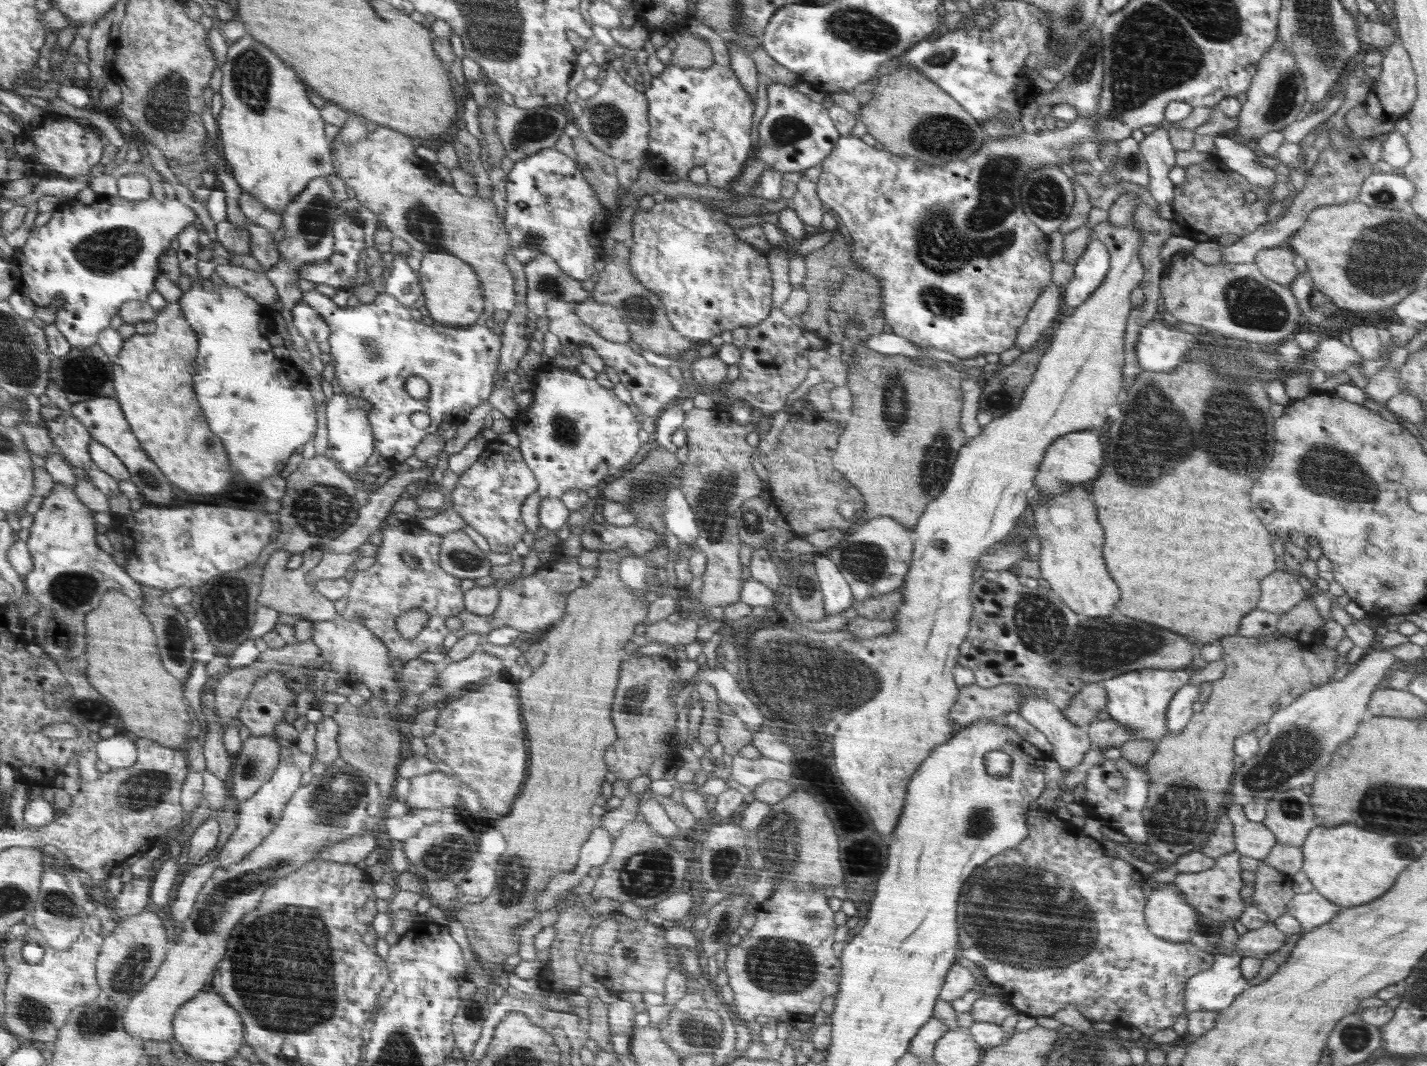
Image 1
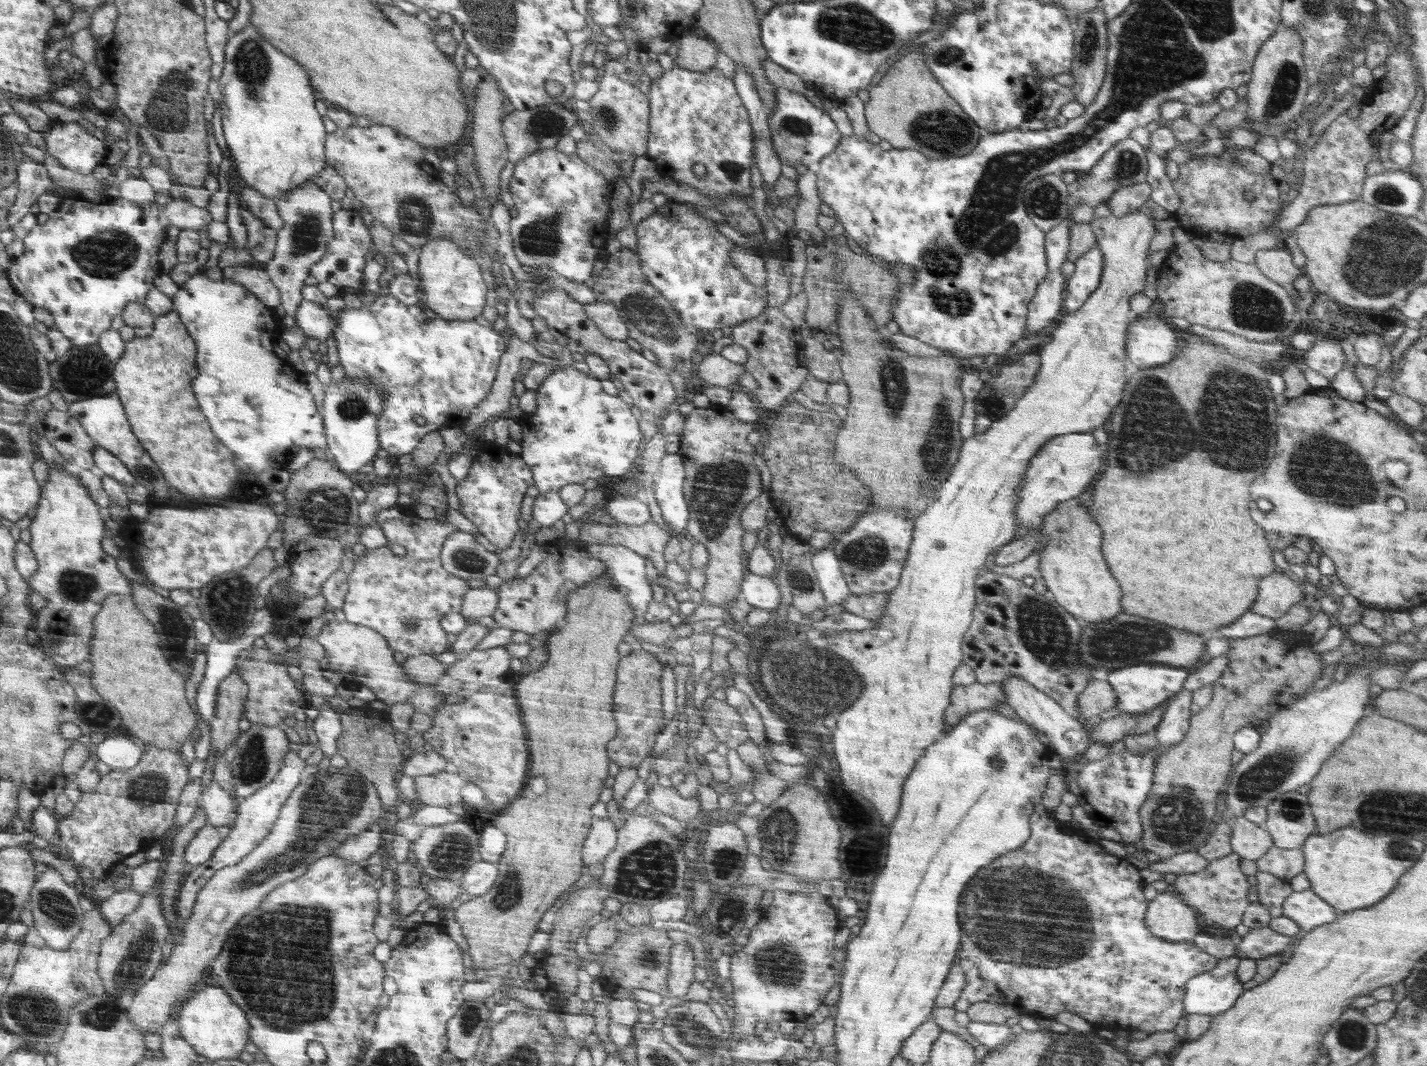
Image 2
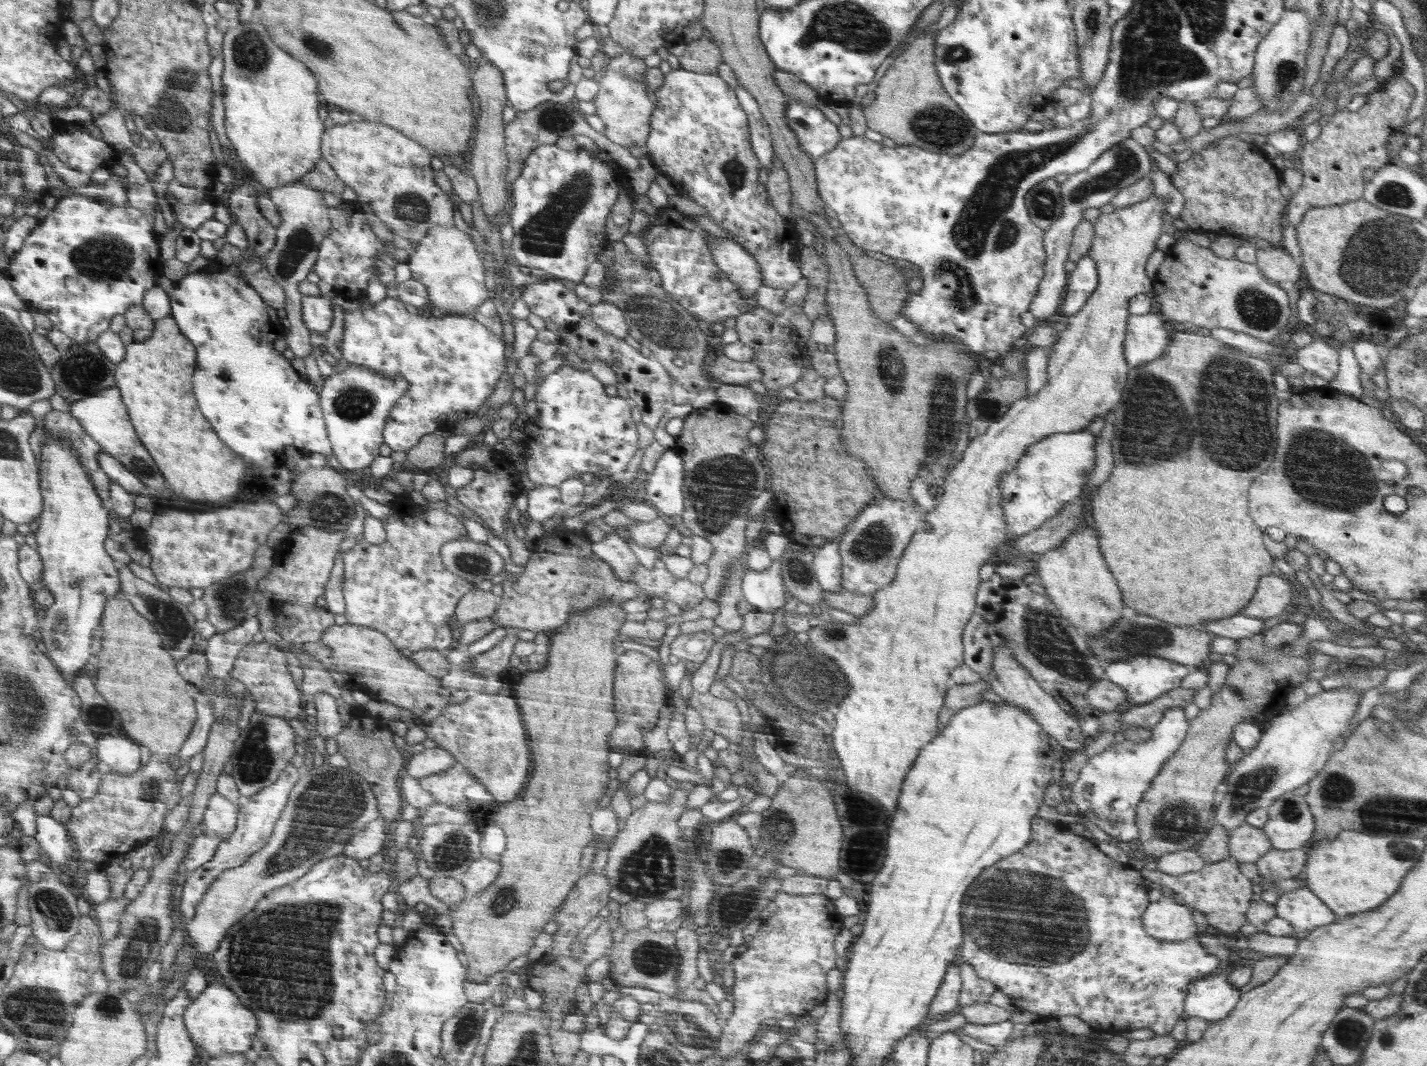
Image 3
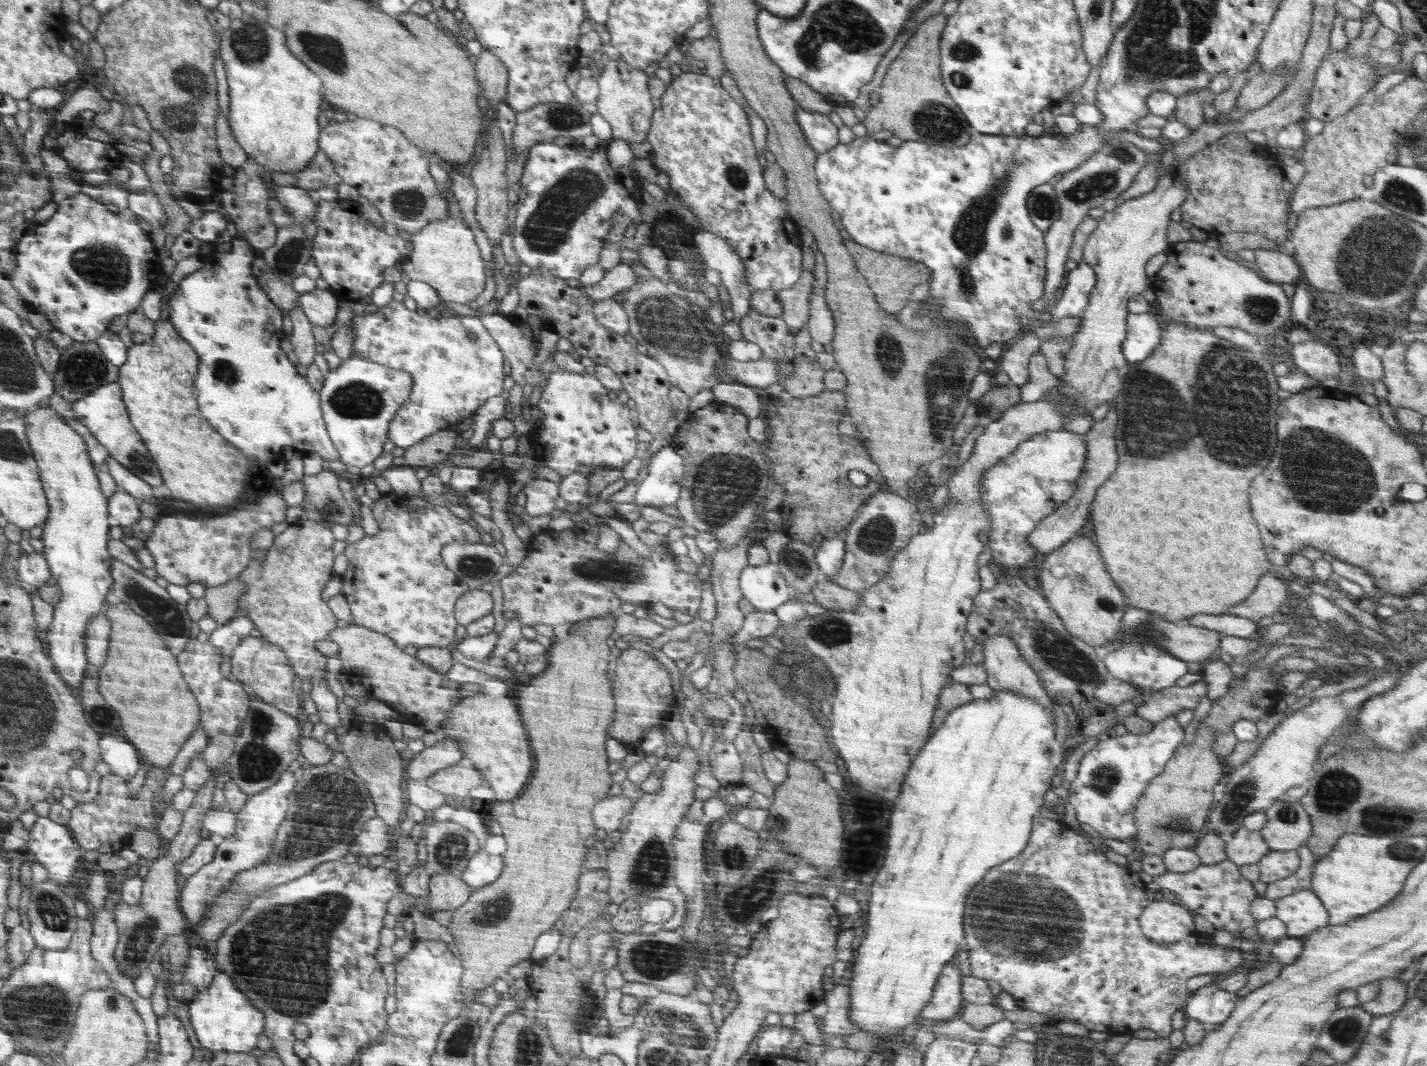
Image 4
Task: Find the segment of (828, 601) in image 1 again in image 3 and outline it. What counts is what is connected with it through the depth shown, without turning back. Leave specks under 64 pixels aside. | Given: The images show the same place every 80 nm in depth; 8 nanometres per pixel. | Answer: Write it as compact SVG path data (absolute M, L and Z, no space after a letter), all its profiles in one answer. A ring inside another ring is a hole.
M827 540L824 546L815 549L813 554L813 568L816 581L822 591L836 593L842 589L841 567L842 560L839 553L839 542Z

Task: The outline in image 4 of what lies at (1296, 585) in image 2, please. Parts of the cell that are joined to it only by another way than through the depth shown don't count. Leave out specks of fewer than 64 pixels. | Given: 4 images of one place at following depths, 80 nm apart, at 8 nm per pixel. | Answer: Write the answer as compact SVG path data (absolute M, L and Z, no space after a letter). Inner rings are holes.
M1275 574L1261 576L1256 589L1242 603L1227 610L1226 614L1243 616L1255 623L1272 616L1290 594L1288 580L1280 580Z

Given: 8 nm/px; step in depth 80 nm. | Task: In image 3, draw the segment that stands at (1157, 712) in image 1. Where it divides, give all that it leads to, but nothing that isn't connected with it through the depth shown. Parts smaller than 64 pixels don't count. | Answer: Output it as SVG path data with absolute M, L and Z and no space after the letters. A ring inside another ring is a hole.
M1144 655L1106 664L1107 678L1126 691L1127 702L1130 706L1140 706L1147 702L1152 702L1169 690L1180 687L1182 679L1188 676L1192 670L1193 668L1189 668L1184 664L1177 664L1170 660L1160 659L1160 657Z

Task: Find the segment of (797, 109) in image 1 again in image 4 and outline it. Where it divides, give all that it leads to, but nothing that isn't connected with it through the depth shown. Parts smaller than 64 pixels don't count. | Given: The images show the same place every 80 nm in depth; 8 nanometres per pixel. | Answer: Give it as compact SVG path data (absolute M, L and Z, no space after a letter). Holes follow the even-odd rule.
M800 109L797 118L805 139L818 155L832 150L840 142L840 129L828 120L826 114Z

